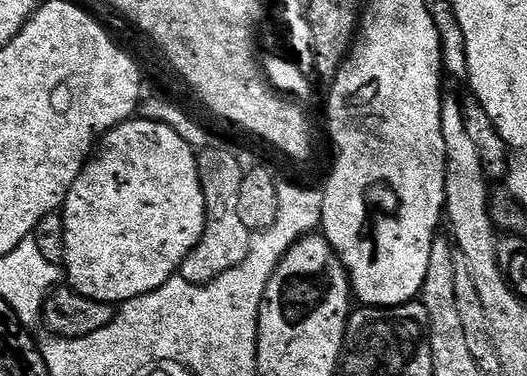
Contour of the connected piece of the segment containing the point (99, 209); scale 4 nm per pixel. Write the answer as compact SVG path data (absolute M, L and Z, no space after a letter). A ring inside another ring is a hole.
M134 117L102 135L95 154L71 185L63 208L65 220L64 274L68 286L83 297L120 305L159 289L180 272L183 261L205 232L205 198L199 181L197 155L165 124Z

